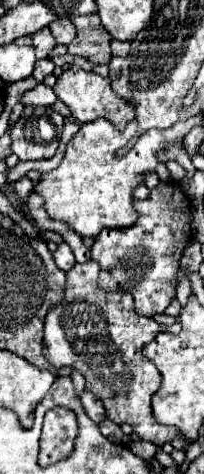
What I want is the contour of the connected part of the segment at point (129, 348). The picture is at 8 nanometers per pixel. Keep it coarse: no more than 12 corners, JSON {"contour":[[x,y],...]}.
{"contour":[[95,260],[67,272],[43,354],[85,378],[115,424],[163,446],[151,410],[163,330]]}

